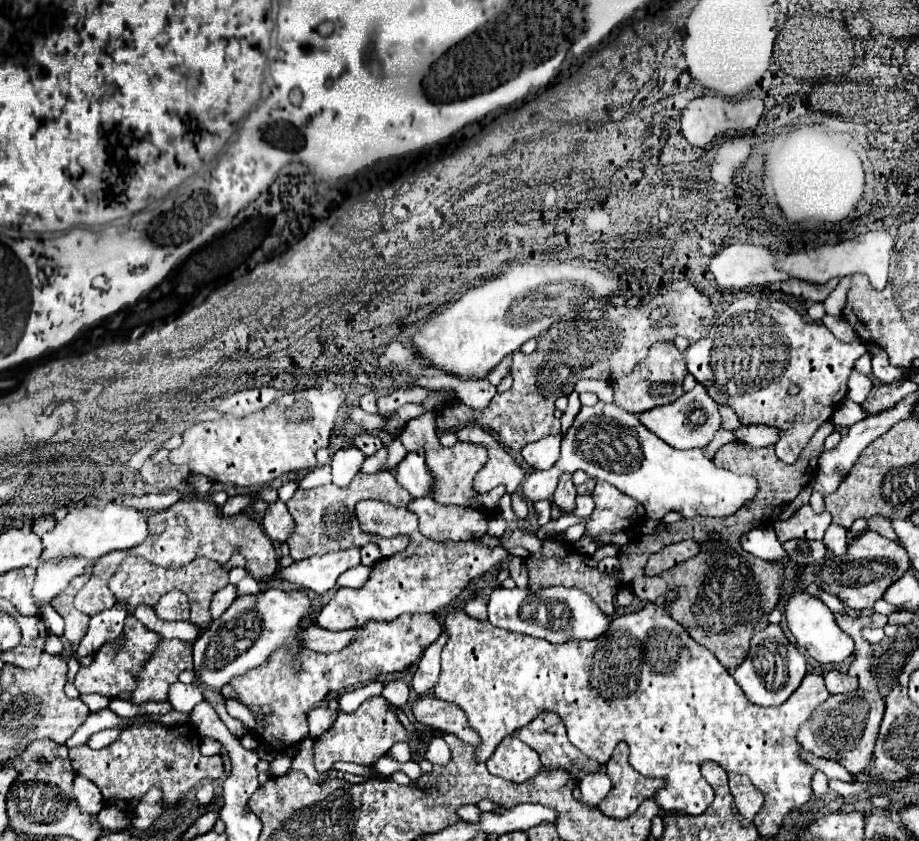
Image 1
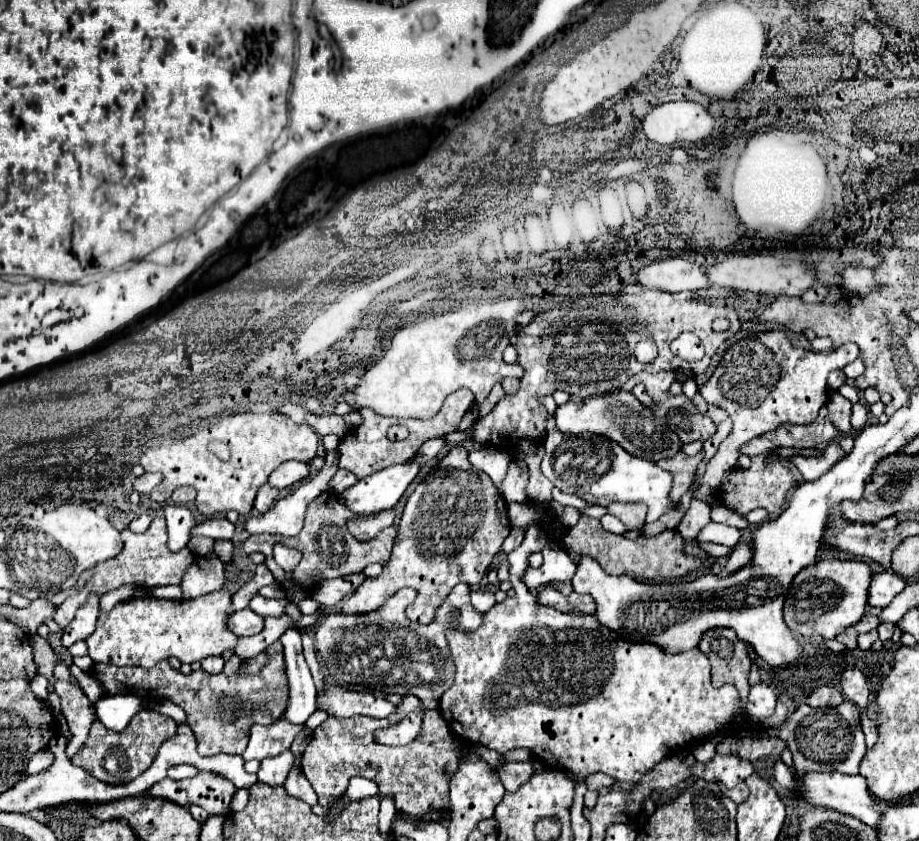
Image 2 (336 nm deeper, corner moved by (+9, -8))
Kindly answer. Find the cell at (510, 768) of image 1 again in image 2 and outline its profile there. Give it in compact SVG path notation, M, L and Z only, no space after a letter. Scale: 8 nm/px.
M505 763L497 769L497 773L505 789L513 793L519 789L519 785L529 781L529 777L533 775L533 765L531 763Z

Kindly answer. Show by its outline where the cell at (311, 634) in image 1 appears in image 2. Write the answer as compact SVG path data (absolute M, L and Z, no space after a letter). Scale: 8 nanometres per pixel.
M213 591L197 599L167 601L153 597L137 597L119 603L111 613L101 613L95 633L87 639L89 657L95 663L109 665L139 665L153 667L161 659L177 657L181 663L195 663L223 651L235 651L241 641L239 635L227 627L227 611L231 595Z

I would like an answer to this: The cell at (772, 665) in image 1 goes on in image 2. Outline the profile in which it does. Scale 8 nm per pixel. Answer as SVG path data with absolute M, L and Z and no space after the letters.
M757 683L757 685L751 685L751 691L749 691L749 699L747 699L747 709L749 709L749 715L753 717L769 717L775 709L775 703L777 703L777 697L773 693L773 689L767 685L767 683Z

